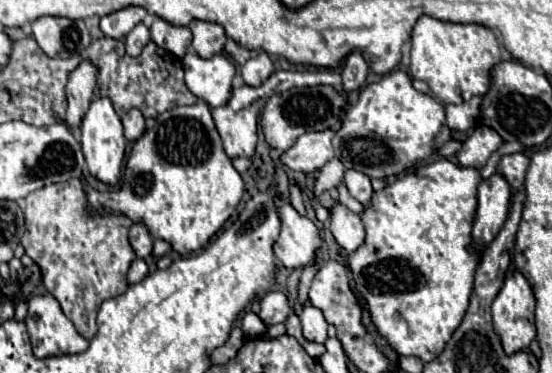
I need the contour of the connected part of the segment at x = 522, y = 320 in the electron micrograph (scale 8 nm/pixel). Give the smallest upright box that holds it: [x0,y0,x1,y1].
[492,270,536,356]

